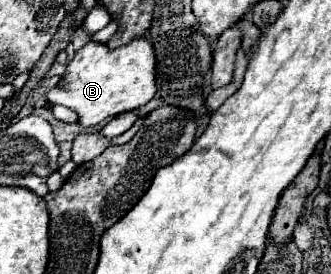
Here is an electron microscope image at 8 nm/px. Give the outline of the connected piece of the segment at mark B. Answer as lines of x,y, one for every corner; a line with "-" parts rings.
135,37
131,43
111,49
107,43
89,41
67,63
67,89
51,89
47,101
51,105
65,105
79,113
79,123
89,127
109,117
135,111
147,105
155,93
155,51
147,37

